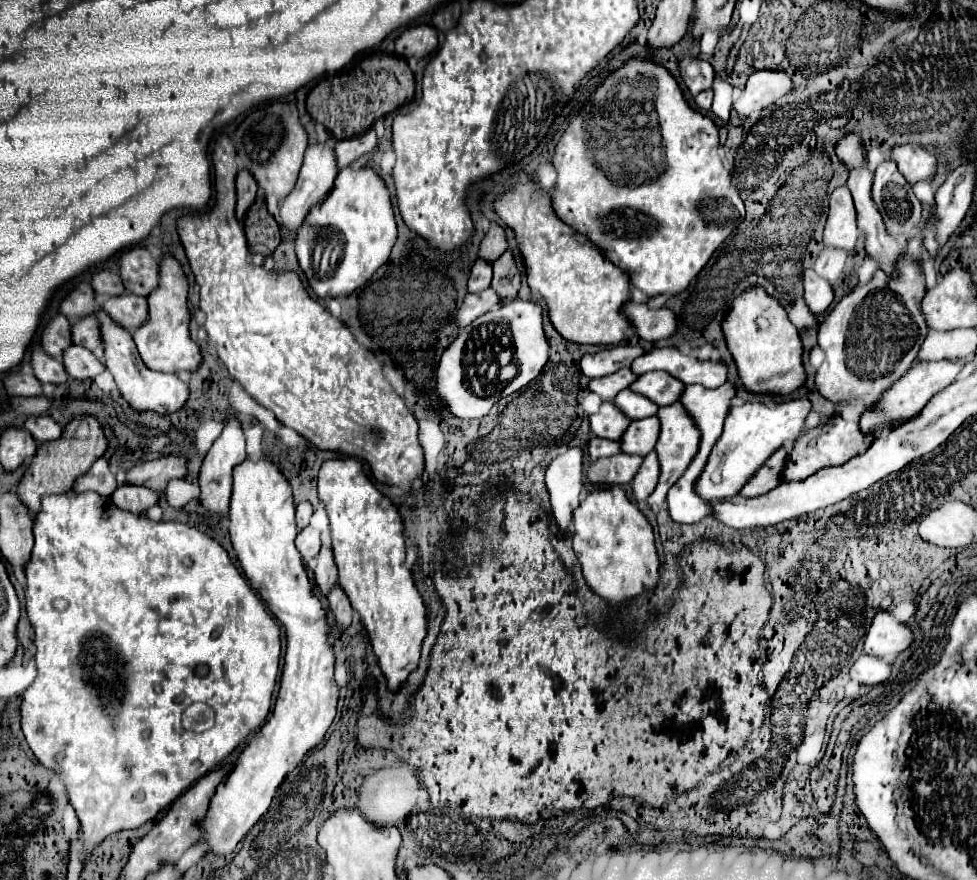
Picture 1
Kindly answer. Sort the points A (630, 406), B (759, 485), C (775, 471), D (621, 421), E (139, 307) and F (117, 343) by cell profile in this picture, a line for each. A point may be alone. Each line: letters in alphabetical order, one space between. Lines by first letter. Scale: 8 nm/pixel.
A
B C
D
E
F

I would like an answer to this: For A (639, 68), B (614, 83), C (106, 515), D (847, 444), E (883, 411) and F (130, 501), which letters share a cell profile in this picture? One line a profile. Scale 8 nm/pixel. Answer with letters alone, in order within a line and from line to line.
A B
C
D
E
F

